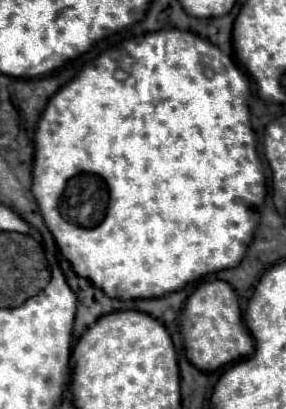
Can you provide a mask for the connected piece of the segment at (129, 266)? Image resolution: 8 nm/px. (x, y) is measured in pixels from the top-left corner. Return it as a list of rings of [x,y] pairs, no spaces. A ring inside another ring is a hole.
[[[171,27],[125,39],[120,42],[119,51],[118,45],[108,48],[97,59],[85,64],[77,77],[73,77],[51,97],[35,131],[33,195],[39,203],[39,211],[47,229],[55,241],[59,237],[59,249],[71,261],[79,277],[89,279],[95,287],[103,289],[109,297],[115,299],[151,299],[179,291],[191,281],[197,281],[209,273],[233,269],[241,263],[259,221],[259,205],[265,199],[265,177],[261,171],[261,159],[255,149],[255,135],[249,127],[251,119],[245,101],[247,95],[249,89],[245,73],[237,67],[225,65],[219,47],[191,31],[179,31]],[[117,70],[127,71],[129,76],[115,76]]]

